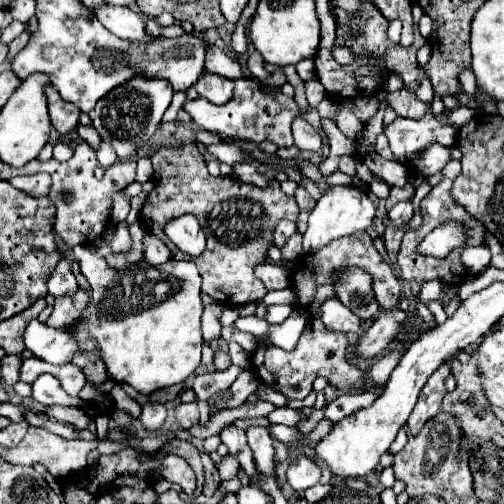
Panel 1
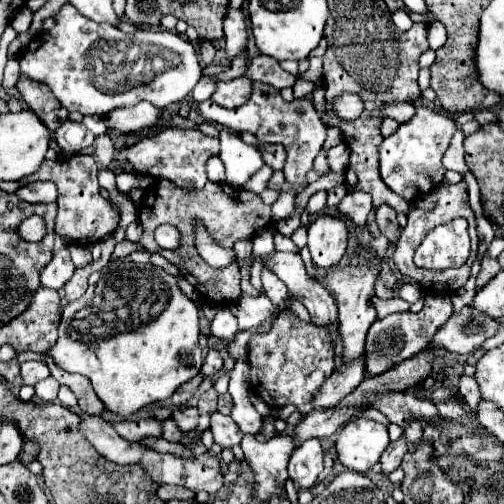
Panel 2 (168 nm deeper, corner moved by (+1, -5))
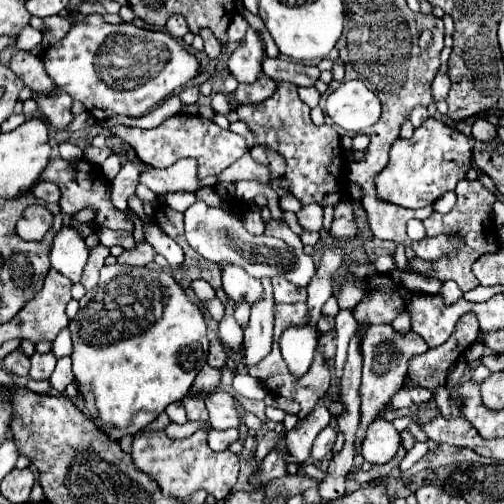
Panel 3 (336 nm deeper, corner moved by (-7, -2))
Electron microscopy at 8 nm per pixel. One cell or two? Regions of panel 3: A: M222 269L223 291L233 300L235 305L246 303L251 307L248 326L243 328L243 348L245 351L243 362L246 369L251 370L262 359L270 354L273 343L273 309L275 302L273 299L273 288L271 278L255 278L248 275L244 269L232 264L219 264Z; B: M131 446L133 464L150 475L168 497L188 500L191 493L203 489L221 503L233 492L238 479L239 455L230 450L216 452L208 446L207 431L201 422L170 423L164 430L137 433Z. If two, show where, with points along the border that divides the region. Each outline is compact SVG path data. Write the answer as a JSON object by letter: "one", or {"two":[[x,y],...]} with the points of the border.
{"A":{"two":[[261,278],[263,296],[251,308]]},"B":{"two":[[203,428],[200,427],[191,434],[179,439],[168,437],[163,430]]}}

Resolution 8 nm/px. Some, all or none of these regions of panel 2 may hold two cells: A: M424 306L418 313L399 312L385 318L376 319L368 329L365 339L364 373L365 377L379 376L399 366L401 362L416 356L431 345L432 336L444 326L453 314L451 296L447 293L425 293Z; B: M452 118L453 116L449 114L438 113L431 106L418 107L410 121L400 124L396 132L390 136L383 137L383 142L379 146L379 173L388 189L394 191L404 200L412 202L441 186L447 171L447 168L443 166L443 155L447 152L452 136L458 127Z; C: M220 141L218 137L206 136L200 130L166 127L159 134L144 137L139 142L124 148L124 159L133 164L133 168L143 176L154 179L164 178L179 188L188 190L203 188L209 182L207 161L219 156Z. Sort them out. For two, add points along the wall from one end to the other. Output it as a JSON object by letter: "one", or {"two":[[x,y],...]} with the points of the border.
{"A":"one","B":"one","C":"one"}

